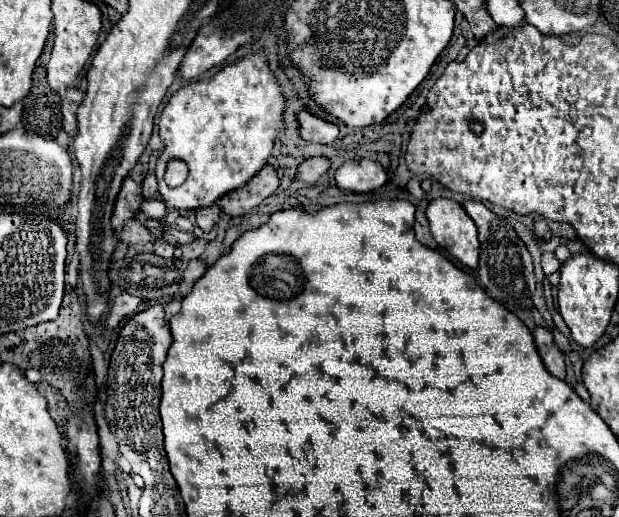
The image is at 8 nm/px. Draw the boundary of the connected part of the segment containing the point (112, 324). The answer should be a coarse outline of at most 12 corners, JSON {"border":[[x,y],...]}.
{"border":[[120,294],[110,306],[106,328],[138,312],[140,298]]}

